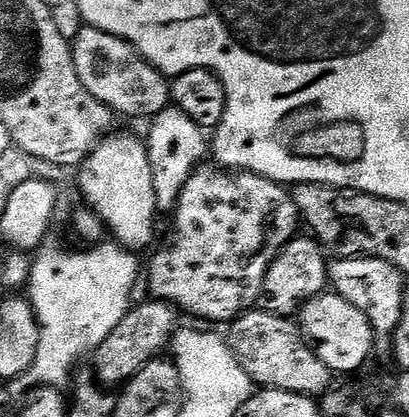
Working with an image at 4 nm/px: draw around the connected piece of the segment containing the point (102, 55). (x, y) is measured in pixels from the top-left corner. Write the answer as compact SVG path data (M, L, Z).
M83 25L79 34L72 39L76 72L96 96L115 115L127 114L130 118L149 120L156 117L166 106L171 105L170 82L138 51L131 42L114 34L105 34L94 26Z

